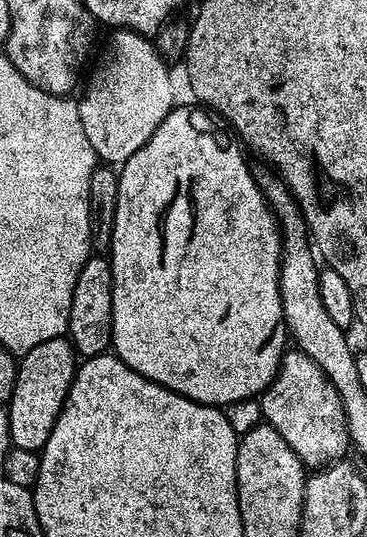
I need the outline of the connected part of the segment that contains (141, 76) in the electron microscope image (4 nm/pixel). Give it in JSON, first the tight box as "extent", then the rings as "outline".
{"extent":[78,29,177,165],"outline":[[[130,29],[114,30],[111,35],[78,105],[83,131],[98,160],[122,165],[147,143],[177,99],[168,62],[148,36]]]}

